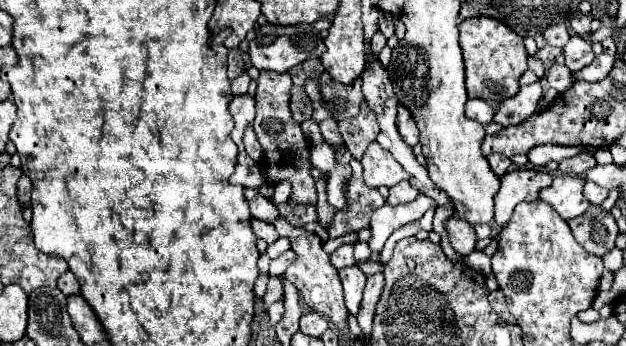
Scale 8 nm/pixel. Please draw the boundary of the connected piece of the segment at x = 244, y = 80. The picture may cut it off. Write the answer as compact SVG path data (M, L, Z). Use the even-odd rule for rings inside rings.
M248 72L240 74L240 78L232 80L232 94L246 94L248 92L248 84L250 84Z

